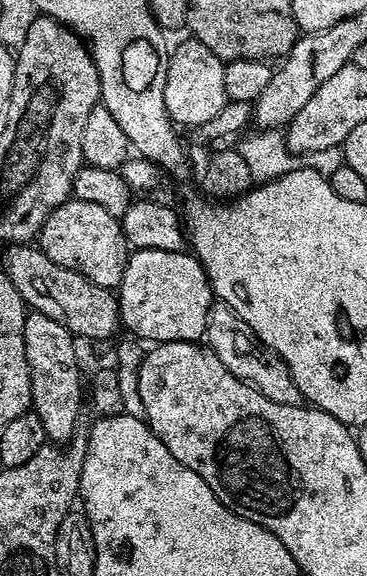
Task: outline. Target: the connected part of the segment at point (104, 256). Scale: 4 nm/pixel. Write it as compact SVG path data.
M70 199L61 205L45 223L43 251L55 263L68 269L75 269L91 283L104 289L116 290L129 266L131 244L125 237L121 222L112 212L95 203L78 203Z

